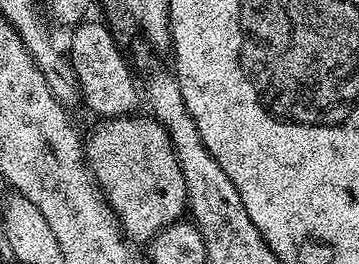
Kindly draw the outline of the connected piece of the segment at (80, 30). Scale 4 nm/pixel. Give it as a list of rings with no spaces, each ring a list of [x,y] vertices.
[[[86,21],[72,28],[67,46],[69,63],[75,69],[77,84],[81,90],[80,102],[94,111],[101,119],[117,119],[120,115],[131,115],[138,110],[139,83],[133,80],[133,71],[125,55],[117,45],[117,38],[104,22]]]

